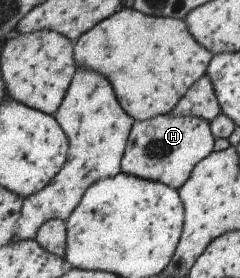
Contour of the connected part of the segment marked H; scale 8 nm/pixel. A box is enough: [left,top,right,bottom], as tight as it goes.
[121,113,215,190]

